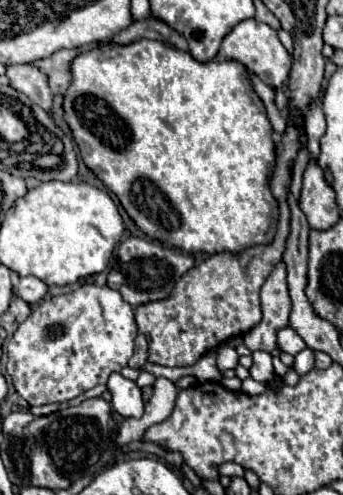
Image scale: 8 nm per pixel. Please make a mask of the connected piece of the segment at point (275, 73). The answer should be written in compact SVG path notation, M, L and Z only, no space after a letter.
M253 18L239 22L225 36L225 40L221 44L221 50L219 50L219 56L227 58L227 60L241 62L249 72L253 72L255 76L259 76L259 80L263 80L273 90L279 88L279 86L283 86L287 82L287 78L289 78L289 70L291 70L289 52L283 48L281 40L277 38L277 32L271 26L267 26L263 22L257 22Z

